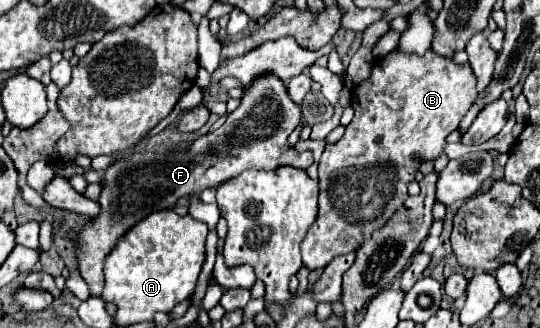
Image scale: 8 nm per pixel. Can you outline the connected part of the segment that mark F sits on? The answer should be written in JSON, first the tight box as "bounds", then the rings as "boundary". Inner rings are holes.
{"bounds":[75,76,313,296],"boundary":[[[261,76],[249,86],[239,108],[227,114],[225,124],[215,132],[199,136],[187,150],[165,154],[121,150],[111,154],[115,162],[101,172],[101,194],[97,198],[101,210],[79,230],[79,238],[75,240],[79,272],[91,296],[101,296],[103,260],[117,246],[117,240],[153,210],[173,208],[179,198],[193,196],[205,188],[217,188],[249,168],[309,168],[313,164],[311,154],[299,154],[287,146],[289,134],[299,124],[301,108],[285,94],[285,84],[275,76]]]}

